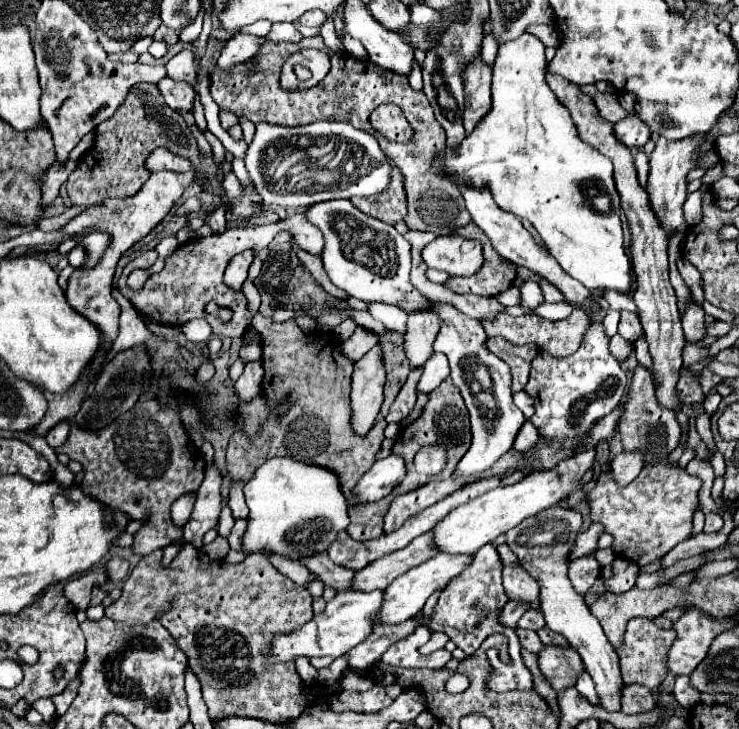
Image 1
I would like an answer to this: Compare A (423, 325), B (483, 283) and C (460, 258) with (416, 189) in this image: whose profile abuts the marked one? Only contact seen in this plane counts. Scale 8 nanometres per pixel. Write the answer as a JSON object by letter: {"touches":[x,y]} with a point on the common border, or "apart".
{"A":"apart","B":{"touches":[462,226]},"C":{"touches":[444,234]}}

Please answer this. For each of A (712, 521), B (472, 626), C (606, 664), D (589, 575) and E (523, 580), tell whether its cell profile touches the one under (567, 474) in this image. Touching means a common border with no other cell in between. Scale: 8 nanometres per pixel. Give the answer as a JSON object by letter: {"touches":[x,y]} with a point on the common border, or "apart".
{"A":"apart","B":{"touches":[482,546]},"C":{"touches":[534,514]},"D":"apart","E":"apart"}

